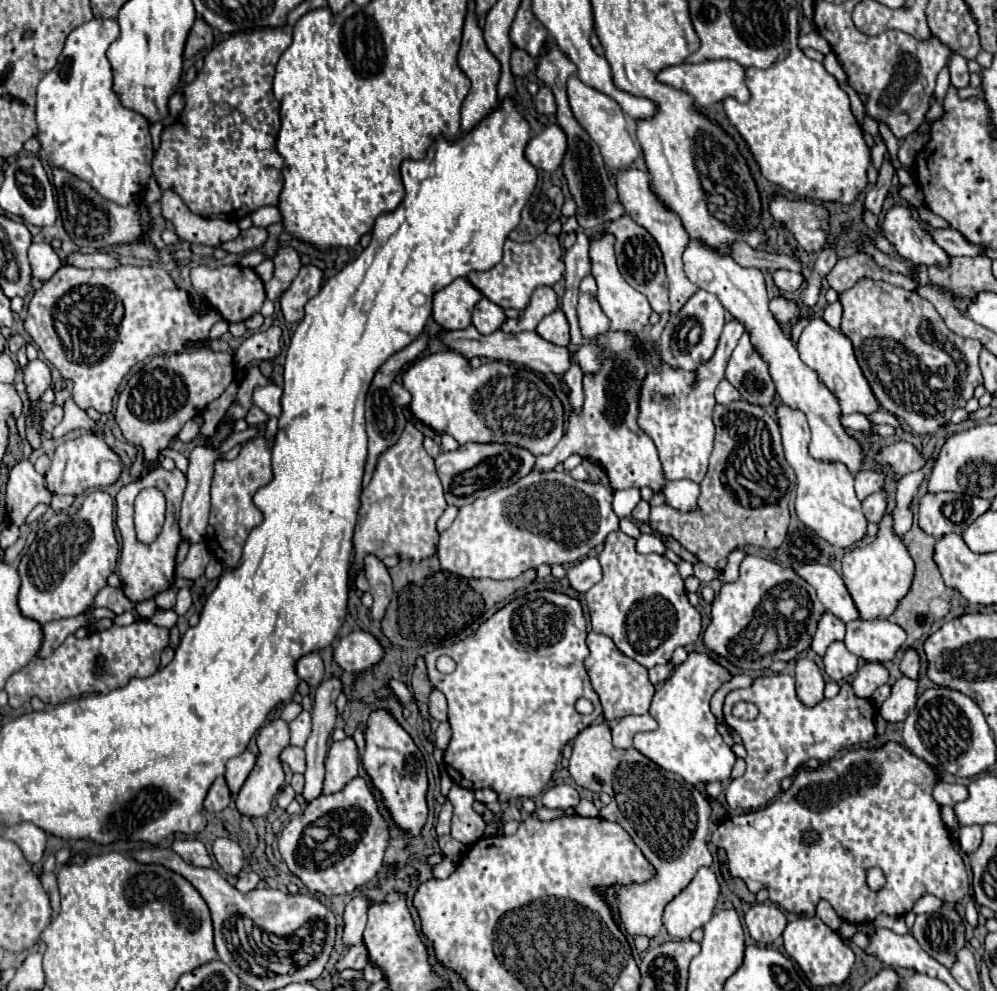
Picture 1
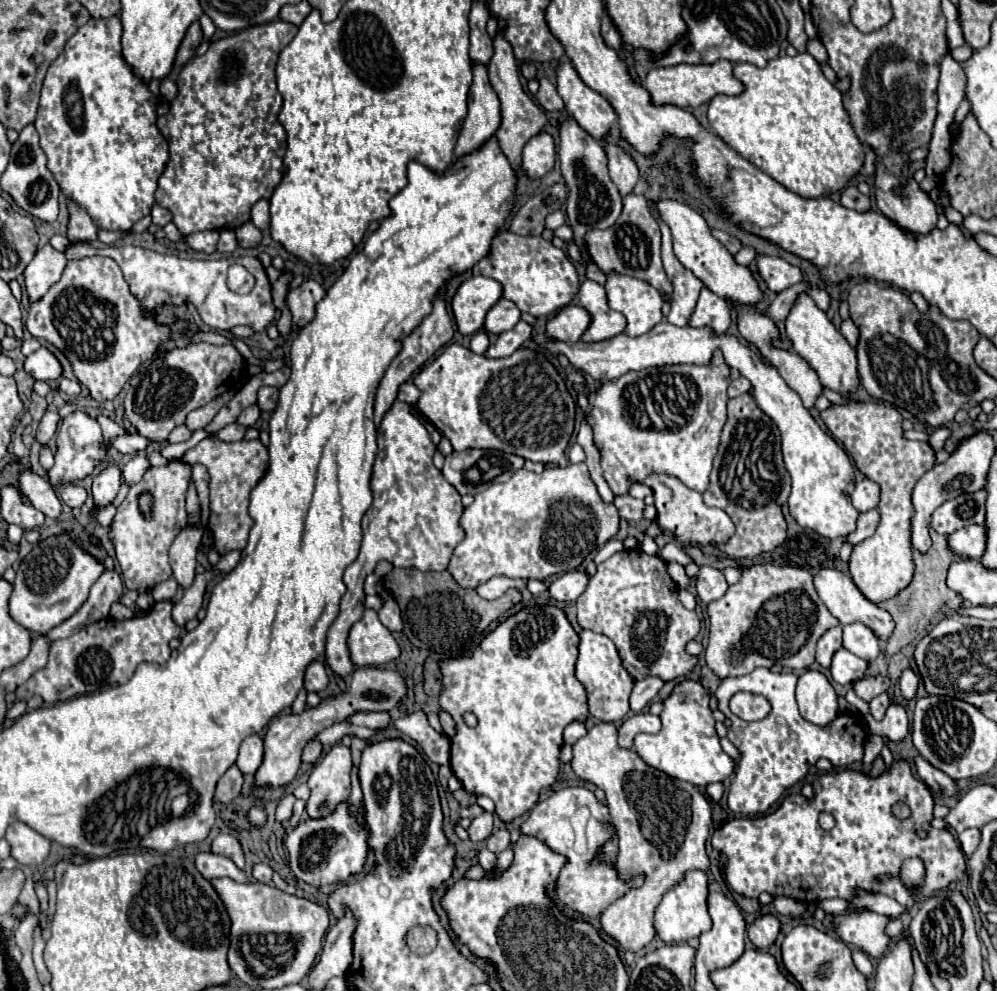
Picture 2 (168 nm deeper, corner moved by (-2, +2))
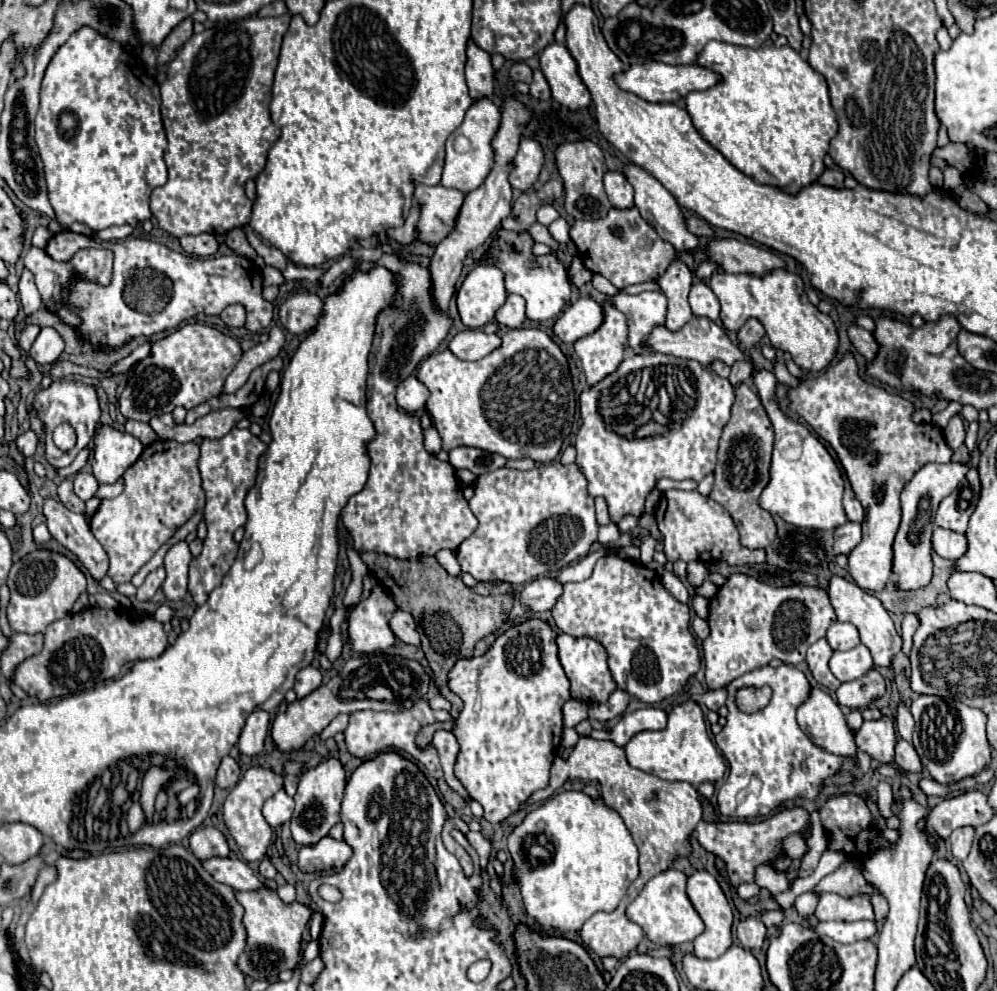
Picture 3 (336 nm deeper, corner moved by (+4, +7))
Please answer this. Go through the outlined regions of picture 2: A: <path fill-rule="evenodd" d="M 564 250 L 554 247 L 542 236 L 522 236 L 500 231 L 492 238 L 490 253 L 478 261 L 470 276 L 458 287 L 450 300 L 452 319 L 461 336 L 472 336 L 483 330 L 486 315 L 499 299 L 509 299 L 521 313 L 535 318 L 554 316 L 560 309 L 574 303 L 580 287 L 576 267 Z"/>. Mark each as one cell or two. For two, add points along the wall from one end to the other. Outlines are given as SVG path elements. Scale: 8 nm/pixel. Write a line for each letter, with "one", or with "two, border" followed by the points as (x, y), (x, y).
A: two, border (473, 274), (483, 274), (494, 278), (502, 287), (503, 297)

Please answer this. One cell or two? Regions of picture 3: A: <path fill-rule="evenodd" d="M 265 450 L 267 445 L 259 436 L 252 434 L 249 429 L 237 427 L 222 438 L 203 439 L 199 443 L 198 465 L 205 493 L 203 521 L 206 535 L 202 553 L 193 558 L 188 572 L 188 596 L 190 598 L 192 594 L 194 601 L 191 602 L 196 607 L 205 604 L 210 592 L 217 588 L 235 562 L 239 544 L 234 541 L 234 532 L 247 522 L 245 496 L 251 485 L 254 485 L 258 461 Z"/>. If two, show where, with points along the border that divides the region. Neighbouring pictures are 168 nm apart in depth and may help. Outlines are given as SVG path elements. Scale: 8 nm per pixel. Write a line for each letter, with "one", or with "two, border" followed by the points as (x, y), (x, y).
A: one

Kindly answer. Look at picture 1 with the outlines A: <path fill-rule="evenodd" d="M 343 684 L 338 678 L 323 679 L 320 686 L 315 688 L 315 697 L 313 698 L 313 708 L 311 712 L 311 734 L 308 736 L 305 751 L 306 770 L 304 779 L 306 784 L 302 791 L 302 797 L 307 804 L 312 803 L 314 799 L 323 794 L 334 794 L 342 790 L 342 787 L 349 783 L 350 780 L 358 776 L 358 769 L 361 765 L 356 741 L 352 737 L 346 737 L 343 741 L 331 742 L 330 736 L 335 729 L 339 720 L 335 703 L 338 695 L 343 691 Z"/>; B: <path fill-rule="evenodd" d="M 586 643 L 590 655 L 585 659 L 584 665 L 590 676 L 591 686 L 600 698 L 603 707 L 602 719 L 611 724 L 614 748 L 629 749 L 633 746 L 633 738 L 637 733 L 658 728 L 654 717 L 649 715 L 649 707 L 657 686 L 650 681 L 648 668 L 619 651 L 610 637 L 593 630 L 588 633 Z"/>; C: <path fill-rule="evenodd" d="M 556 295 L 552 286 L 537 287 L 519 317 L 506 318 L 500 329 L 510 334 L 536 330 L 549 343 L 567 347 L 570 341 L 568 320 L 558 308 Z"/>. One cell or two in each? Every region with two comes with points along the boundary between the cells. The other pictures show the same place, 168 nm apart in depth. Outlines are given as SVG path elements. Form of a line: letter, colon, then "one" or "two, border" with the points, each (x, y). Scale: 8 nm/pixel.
A: two, border (331, 742), (328, 745), (323, 763), (323, 793)
B: two, border (648, 713), (626, 714), (610, 723)
C: two, border (559, 308), (550, 312), (535, 327), (536, 329)

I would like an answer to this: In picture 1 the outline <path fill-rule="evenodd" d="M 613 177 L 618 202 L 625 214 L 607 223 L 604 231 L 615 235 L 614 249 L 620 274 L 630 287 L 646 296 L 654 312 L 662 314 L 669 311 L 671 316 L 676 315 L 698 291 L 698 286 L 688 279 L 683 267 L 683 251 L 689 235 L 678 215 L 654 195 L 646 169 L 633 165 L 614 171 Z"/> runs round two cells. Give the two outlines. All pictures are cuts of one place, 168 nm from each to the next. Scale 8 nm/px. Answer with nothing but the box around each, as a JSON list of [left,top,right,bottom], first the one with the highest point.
[[613,166,698,316],[604,214,671,314]]

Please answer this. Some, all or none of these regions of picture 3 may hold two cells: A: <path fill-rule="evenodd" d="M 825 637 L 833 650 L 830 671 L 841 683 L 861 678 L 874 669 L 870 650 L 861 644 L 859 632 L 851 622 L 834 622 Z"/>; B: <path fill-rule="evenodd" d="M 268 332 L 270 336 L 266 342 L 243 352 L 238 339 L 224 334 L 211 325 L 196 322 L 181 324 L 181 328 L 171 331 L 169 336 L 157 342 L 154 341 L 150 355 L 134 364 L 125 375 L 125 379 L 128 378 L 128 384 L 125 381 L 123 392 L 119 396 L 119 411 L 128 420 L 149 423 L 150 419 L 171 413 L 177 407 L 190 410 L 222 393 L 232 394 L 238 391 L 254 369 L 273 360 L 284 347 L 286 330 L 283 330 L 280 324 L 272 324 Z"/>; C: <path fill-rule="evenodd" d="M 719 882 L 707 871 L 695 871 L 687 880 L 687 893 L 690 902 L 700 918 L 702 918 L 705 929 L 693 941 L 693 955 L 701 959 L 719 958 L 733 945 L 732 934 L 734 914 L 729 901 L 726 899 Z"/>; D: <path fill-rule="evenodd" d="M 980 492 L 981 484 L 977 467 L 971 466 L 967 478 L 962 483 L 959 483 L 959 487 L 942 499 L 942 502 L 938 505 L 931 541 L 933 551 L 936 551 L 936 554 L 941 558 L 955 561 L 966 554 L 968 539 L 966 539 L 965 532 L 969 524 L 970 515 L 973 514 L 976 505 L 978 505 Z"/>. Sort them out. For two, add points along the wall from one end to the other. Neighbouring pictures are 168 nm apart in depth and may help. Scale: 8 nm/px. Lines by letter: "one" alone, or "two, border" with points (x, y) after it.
A: two, border (860, 643), (849, 649), (833, 651)
B: two, border (243, 352), (223, 381), (223, 392)
C: one
D: two, border (934, 527), (940, 526), (964, 533)

